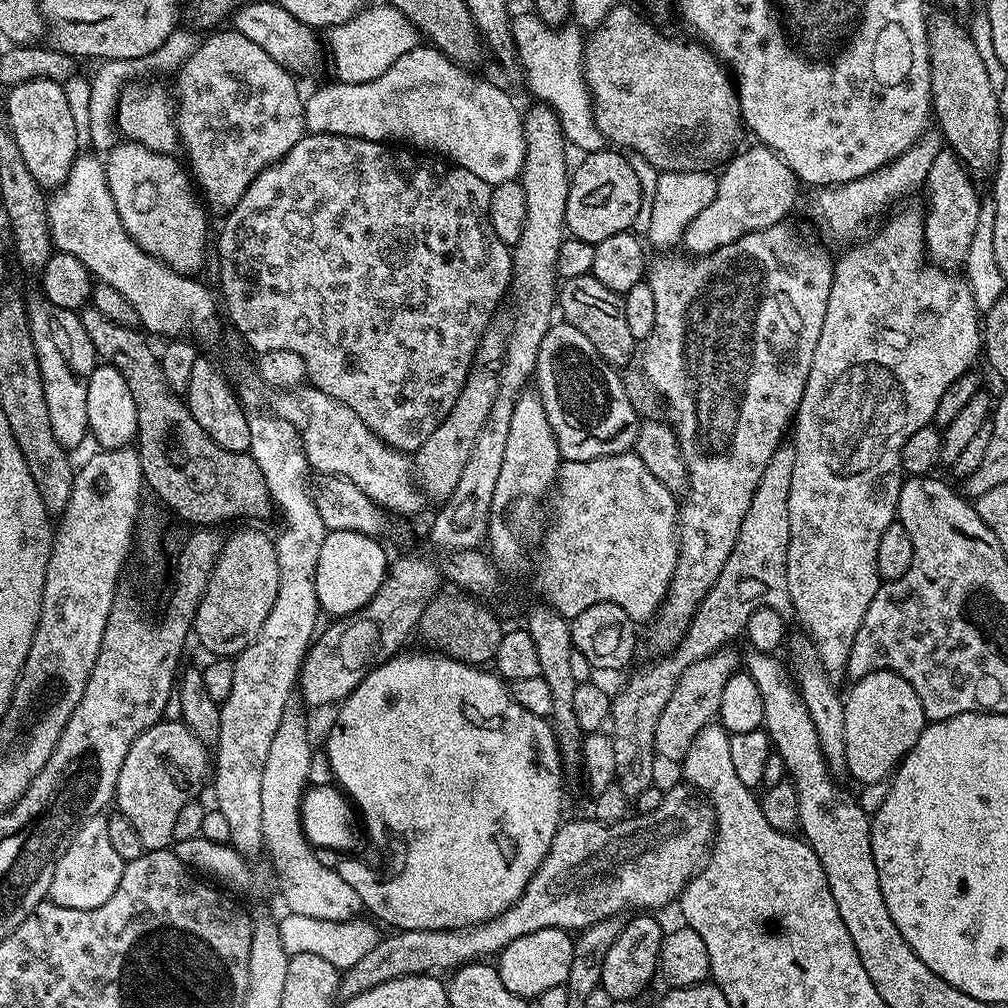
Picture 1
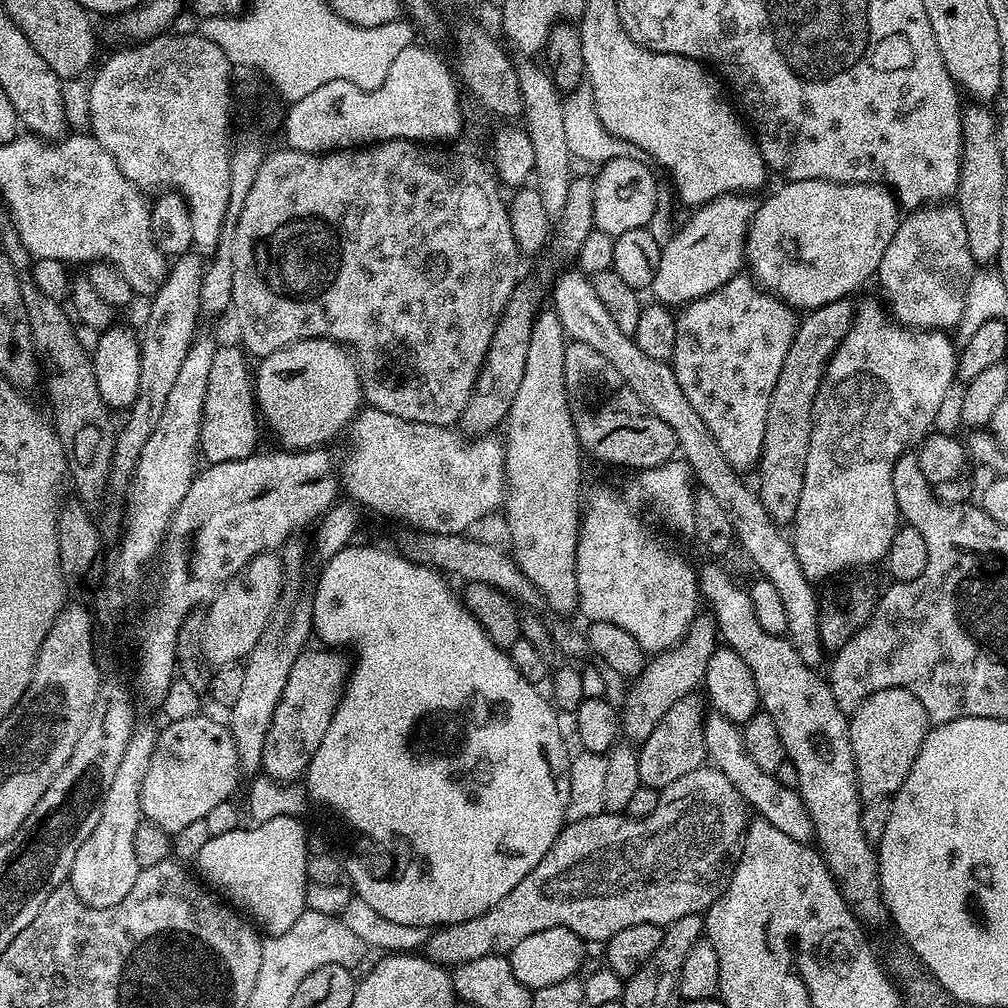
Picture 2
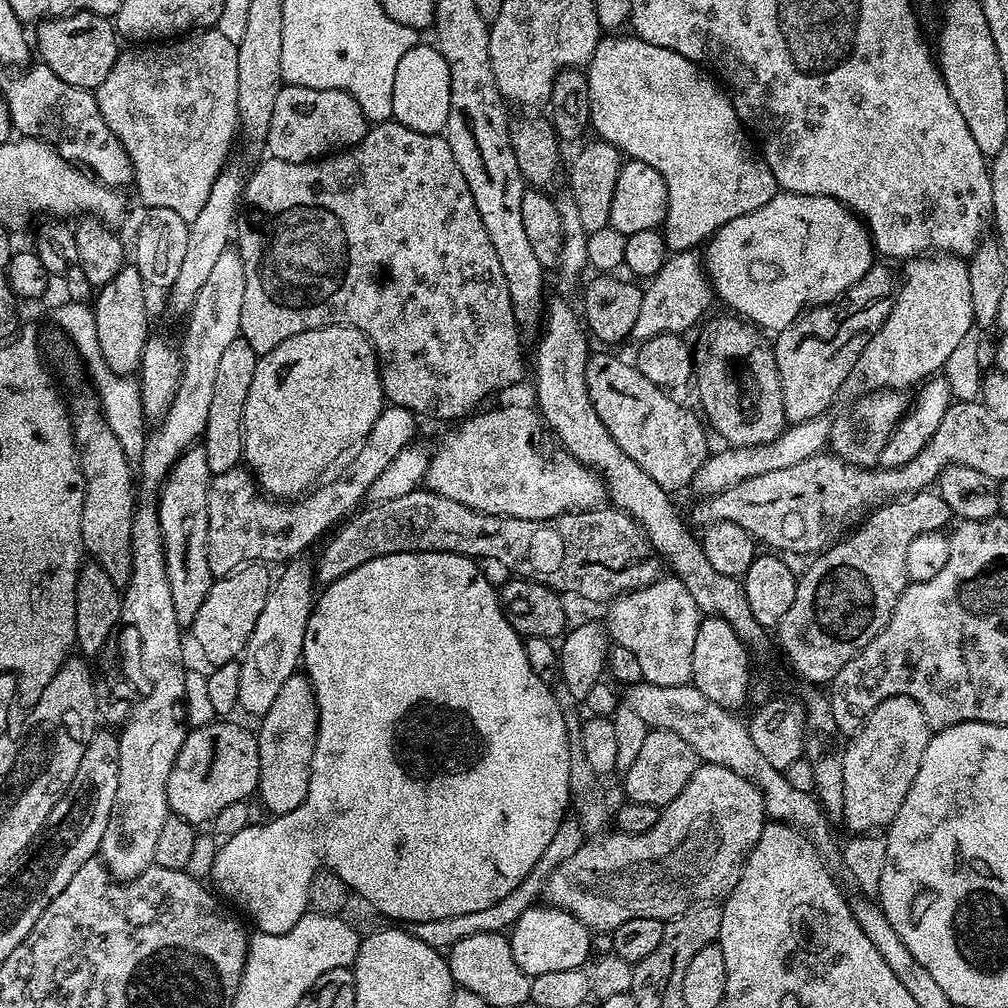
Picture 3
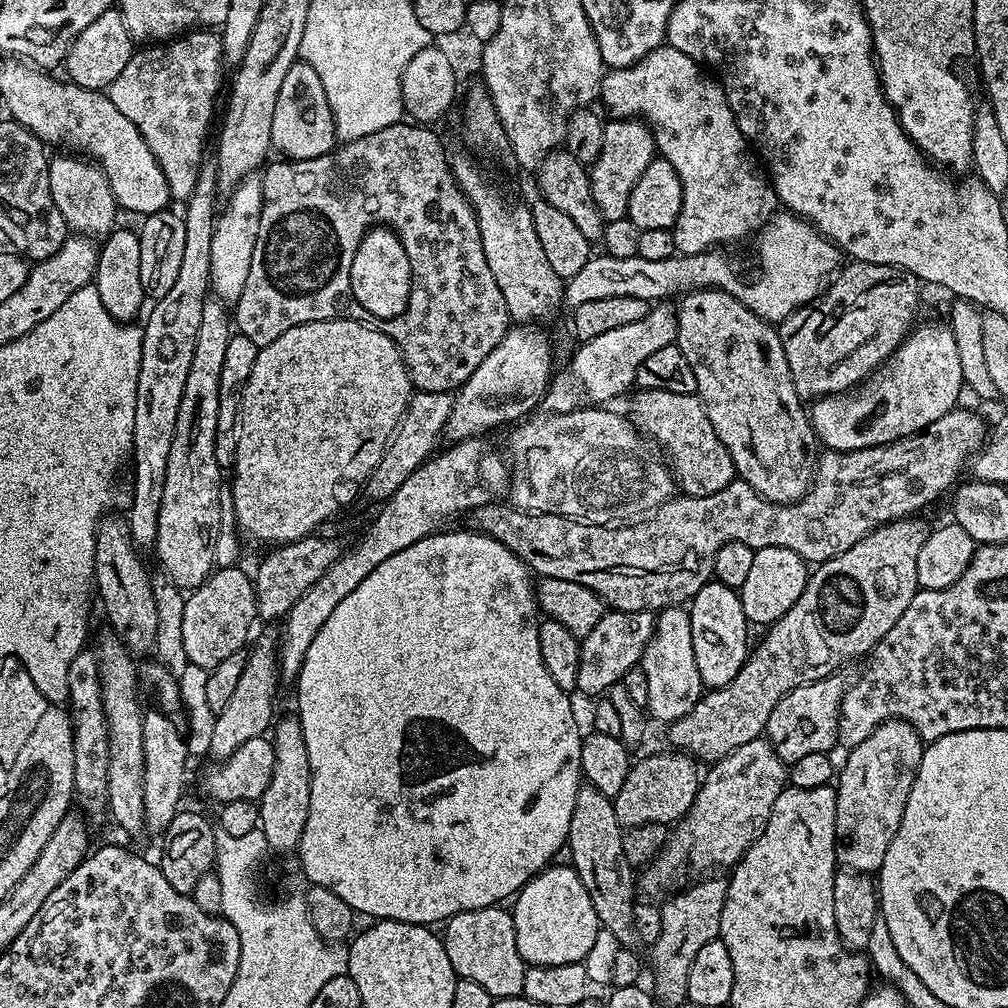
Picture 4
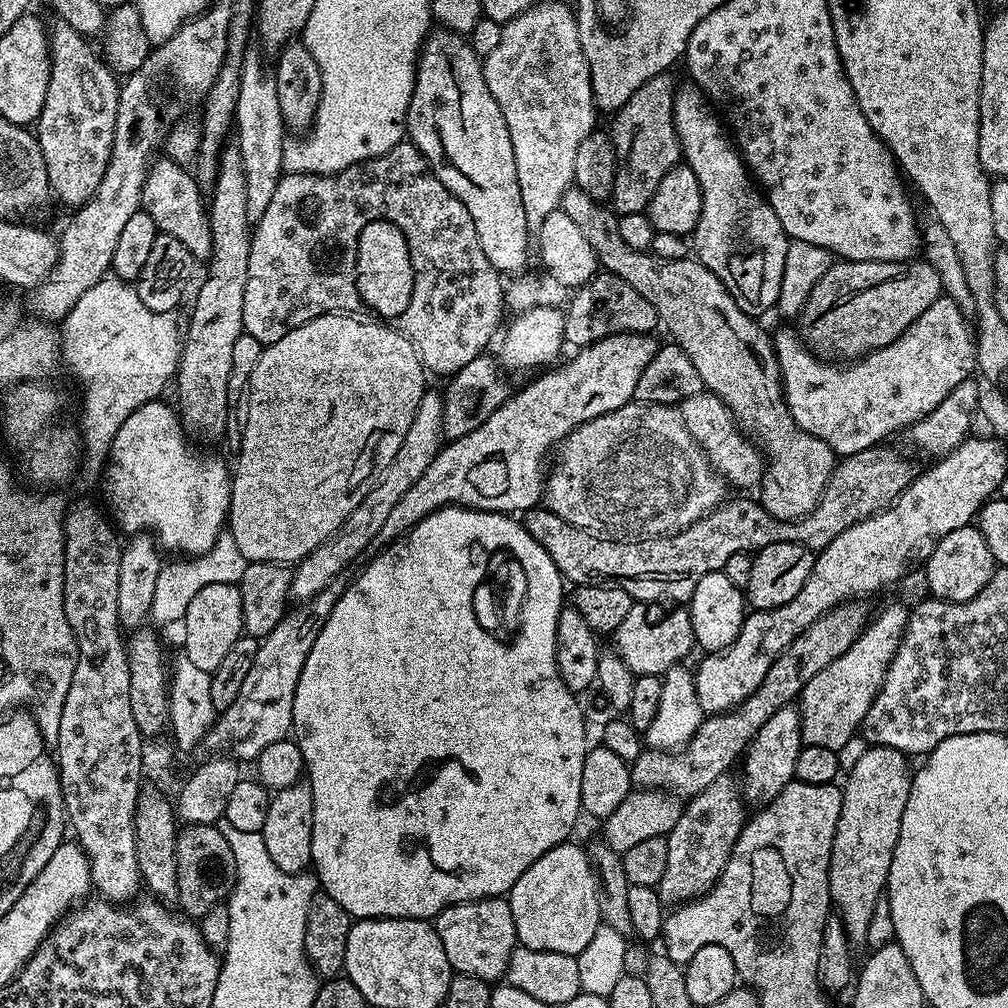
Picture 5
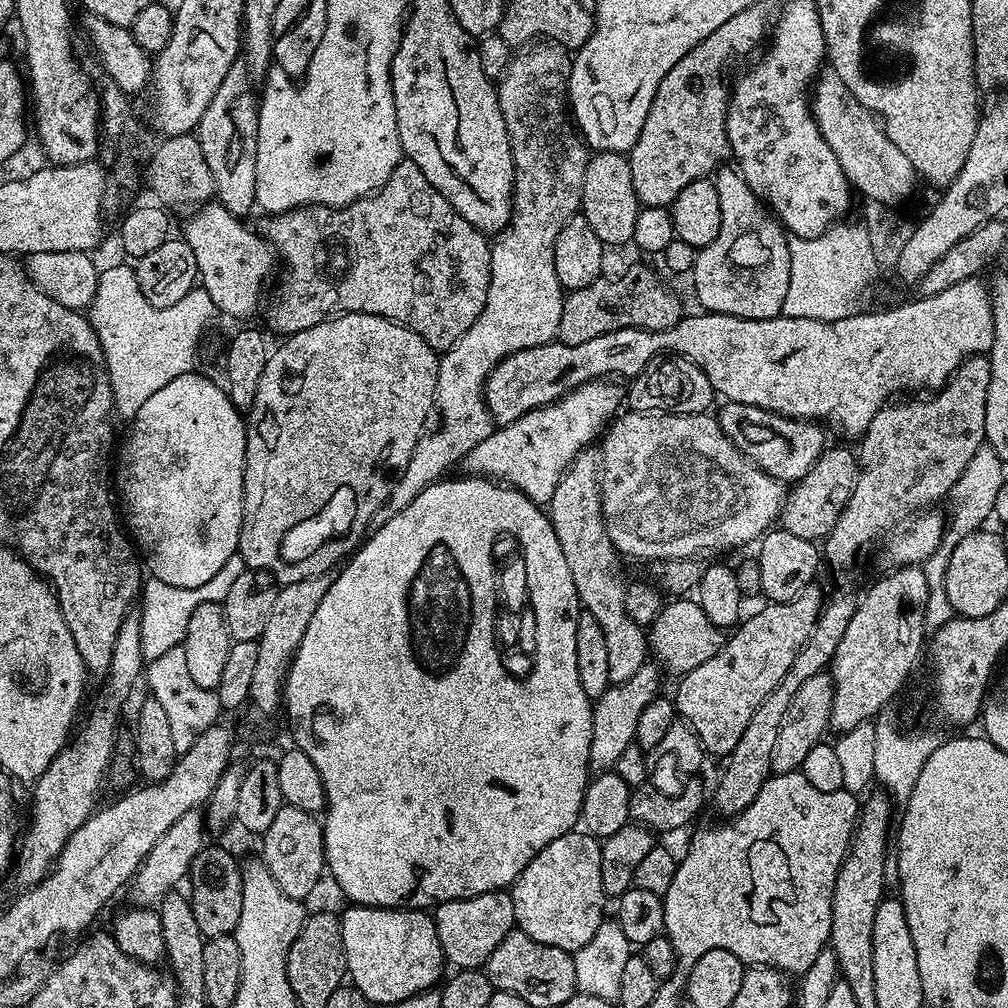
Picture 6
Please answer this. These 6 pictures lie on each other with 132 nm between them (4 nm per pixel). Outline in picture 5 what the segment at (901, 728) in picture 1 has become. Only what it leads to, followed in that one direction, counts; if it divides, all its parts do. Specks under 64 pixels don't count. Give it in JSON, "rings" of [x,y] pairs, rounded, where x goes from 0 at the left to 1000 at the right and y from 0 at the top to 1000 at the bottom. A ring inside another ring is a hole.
{"rings":[[[861,740],[855,752],[840,767],[841,775],[835,778],[837,791],[823,847],[821,888],[837,915],[845,938],[860,938],[867,897],[871,887],[881,880],[883,855],[887,851],[891,823],[895,823],[895,804],[899,804],[899,792],[905,779],[901,757],[902,751],[896,746]]]}

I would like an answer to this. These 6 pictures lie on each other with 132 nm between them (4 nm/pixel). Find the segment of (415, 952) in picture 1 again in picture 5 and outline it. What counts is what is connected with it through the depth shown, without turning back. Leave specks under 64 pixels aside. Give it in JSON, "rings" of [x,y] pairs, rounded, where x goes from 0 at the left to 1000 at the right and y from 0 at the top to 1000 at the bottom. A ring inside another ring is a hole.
{"rings":[[[785,697],[772,704],[772,708],[768,708],[768,712],[764,712],[764,716],[760,716],[760,720],[752,724],[737,751],[736,789],[743,799],[763,798],[768,792],[772,792],[772,788],[781,778],[787,777],[790,768],[788,760],[792,756],[795,741],[794,703],[789,697]]]}

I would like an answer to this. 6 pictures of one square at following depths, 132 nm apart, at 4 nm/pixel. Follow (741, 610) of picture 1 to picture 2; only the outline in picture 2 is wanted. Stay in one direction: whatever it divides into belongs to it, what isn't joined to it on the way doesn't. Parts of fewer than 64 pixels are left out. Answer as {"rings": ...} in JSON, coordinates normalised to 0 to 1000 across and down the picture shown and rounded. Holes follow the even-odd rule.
{"rings":[[[844,297],[828,298],[814,306],[807,306],[802,313],[790,322],[788,339],[784,339],[784,347],[780,351],[780,359],[776,359],[776,371],[772,371],[772,379],[768,379],[768,391],[764,391],[764,407],[760,407],[760,435],[756,438],[756,450],[752,461],[754,468],[754,484],[752,491],[758,505],[766,516],[775,522],[782,521],[789,515],[792,494],[796,488],[796,474],[800,470],[800,450],[804,450],[804,431],[806,430],[806,408],[813,380],[817,374],[823,355],[829,345],[839,335],[845,322],[847,302]],[[696,609],[687,616],[683,630],[660,647],[650,648],[641,658],[632,673],[626,678],[627,683],[622,687],[615,704],[615,720],[618,731],[629,738],[636,738],[648,727],[648,722],[656,715],[657,709],[669,700],[677,691],[686,689],[698,676],[700,661],[712,641],[712,628],[709,616],[703,610]]]}

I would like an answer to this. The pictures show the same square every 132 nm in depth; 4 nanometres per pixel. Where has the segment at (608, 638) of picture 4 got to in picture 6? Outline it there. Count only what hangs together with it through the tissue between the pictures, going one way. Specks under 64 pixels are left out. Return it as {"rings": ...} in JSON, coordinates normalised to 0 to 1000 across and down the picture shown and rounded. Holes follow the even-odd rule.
{"rings":[[[687,593],[664,594],[641,627],[646,654],[660,668],[678,669],[688,665],[688,661],[696,661],[696,657],[701,657],[708,653],[708,649],[712,649],[720,634],[715,623],[700,613],[696,601],[689,594],[683,594]]]}

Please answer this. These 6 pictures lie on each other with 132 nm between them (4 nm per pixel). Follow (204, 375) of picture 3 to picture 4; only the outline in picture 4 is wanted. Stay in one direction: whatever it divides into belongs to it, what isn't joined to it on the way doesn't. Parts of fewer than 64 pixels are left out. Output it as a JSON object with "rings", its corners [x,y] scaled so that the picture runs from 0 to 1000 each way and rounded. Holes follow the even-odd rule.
{"rings":[[[257,174],[245,175],[239,183],[230,188],[226,197],[226,207],[217,211],[212,240],[208,240],[208,272],[210,273],[209,289],[213,297],[223,303],[232,304],[240,296],[244,276],[248,272],[248,260],[252,256],[252,244],[256,240],[256,224],[260,216],[262,193],[261,178]]]}

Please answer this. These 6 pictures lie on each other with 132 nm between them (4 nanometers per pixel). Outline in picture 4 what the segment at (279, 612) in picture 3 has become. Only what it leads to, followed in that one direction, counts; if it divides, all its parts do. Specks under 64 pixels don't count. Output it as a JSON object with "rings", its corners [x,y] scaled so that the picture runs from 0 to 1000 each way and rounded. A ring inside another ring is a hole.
{"rings":[[[273,630],[262,631],[254,640],[252,639],[246,647],[244,661],[240,664],[236,681],[232,684],[227,698],[219,706],[213,707],[214,715],[212,728],[209,729],[207,747],[210,750],[214,749],[214,752],[232,748],[232,744],[236,744],[240,736],[263,729],[271,717],[270,701],[274,698],[274,682],[279,682],[280,679],[276,635]]]}

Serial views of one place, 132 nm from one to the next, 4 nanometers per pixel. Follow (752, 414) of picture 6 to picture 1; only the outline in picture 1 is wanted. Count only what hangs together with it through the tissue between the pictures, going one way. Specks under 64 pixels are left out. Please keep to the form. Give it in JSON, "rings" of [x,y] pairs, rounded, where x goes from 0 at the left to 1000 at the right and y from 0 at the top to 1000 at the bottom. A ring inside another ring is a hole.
{"rings":[[[563,319],[549,320],[544,326],[538,343],[534,343],[530,388],[536,393],[542,419],[550,427],[560,456],[581,458],[630,445],[636,414],[621,395],[616,370],[595,354],[577,327]]]}

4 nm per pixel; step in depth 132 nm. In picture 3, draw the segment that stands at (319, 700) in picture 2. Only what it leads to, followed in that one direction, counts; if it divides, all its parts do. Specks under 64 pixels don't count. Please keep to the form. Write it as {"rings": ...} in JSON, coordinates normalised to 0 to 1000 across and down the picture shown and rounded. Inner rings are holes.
{"rings":[[[302,669],[284,673],[280,685],[276,685],[272,697],[268,699],[268,704],[264,704],[264,708],[257,711],[258,722],[253,723],[254,735],[256,736],[256,760],[258,761],[256,791],[258,790],[266,808],[270,810],[288,808],[288,804],[296,804],[296,800],[300,800],[300,796],[304,792],[304,784],[308,780],[308,764],[310,763],[310,753],[313,743],[316,715],[313,689],[305,670]]]}

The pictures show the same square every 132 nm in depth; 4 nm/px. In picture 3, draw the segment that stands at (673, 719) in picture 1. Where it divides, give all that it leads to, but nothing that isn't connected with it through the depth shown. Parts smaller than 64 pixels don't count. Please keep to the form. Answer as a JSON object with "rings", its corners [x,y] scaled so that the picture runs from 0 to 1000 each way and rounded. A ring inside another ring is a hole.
{"rings":[[[648,722],[641,728],[641,737],[629,751],[627,759],[618,763],[620,791],[629,796],[641,796],[641,800],[658,803],[660,798],[677,788],[677,780],[685,776],[691,761],[692,752],[685,736],[677,736],[677,732],[668,726]]]}

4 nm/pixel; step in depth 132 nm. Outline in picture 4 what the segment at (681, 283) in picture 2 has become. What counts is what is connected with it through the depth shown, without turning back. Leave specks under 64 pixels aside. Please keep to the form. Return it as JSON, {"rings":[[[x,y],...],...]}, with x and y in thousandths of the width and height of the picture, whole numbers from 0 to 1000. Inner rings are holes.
{"rings":[[[663,300],[652,301],[644,305],[642,312],[633,315],[633,319],[613,323],[613,327],[604,327],[602,331],[593,331],[593,335],[578,338],[563,361],[563,369],[547,374],[544,387],[540,390],[539,404],[545,409],[567,409],[580,398],[587,403],[602,402],[607,399],[603,397],[617,392],[619,388],[622,390],[630,382],[633,363],[637,363],[649,347],[657,347],[657,343],[670,340],[670,305]]]}

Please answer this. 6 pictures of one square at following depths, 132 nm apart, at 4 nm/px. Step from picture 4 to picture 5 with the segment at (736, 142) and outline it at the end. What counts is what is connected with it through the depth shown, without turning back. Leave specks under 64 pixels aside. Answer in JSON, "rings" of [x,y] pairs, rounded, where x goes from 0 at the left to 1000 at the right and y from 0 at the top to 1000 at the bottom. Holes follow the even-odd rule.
{"rings":[[[676,86],[672,90],[667,108],[678,162],[688,169],[688,177],[692,177],[692,185],[696,187],[696,212],[692,216],[692,224],[687,229],[685,242],[688,247],[689,257],[697,260],[720,284],[720,288],[724,288],[728,300],[736,304],[740,313],[754,315],[757,314],[757,310],[765,311],[772,300],[772,288],[776,288],[776,264],[780,264],[780,248],[784,236],[776,228],[772,212],[768,212],[768,208],[758,197],[757,189],[748,182],[742,165],[724,138],[715,116],[707,110],[693,87],[682,86]]]}

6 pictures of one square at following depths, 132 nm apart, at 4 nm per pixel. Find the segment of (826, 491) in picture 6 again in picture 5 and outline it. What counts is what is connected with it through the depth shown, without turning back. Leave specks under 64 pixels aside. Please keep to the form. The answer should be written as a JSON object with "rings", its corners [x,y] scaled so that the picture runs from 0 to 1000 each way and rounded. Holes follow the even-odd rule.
{"rings":[[[563,187],[556,197],[555,209],[571,221],[585,248],[589,248],[595,266],[629,284],[649,304],[652,318],[667,332],[664,333],[666,340],[673,342],[681,355],[688,359],[688,367],[692,367],[698,385],[726,408],[731,421],[756,445],[760,463],[752,496],[760,508],[774,517],[802,512],[823,478],[831,453],[815,435],[800,431],[788,419],[778,397],[770,343],[767,334],[754,326],[755,318],[740,313],[736,304],[728,300],[724,288],[694,258],[658,258],[646,249],[625,248],[613,229],[612,211],[585,196],[577,188]]]}

